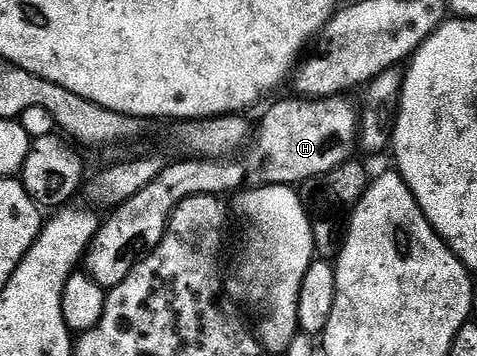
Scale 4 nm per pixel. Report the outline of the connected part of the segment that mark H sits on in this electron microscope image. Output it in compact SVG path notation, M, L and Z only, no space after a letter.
M290 97L275 103L263 115L255 144L247 155L247 167L239 157L209 159L194 157L172 162L159 177L150 181L135 196L122 200L115 213L105 219L105 226L97 239L103 250L104 288L121 285L135 264L150 253L165 237L175 207L194 195L227 197L248 179L252 188L302 185L306 179L329 173L337 165L352 158L351 146L357 143L357 113L343 97L308 99Z

